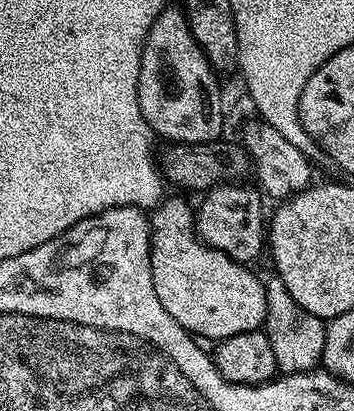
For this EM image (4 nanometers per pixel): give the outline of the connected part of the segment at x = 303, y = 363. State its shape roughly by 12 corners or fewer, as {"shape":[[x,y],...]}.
{"shape":[[277,273],[263,282],[278,371],[315,370],[326,325],[298,308]]}

